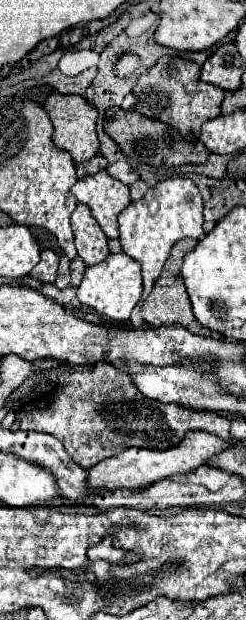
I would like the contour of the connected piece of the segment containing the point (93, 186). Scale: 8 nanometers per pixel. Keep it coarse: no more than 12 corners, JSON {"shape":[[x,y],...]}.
{"shape":[[107,170],[71,186],[107,238],[119,238],[117,216],[129,186]]}

